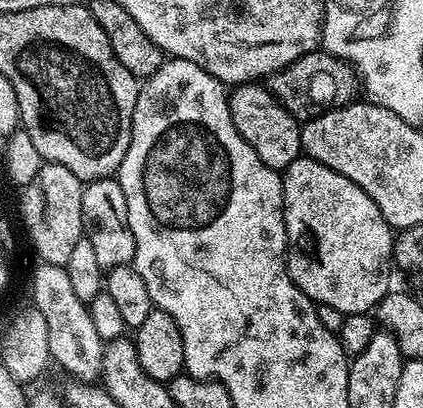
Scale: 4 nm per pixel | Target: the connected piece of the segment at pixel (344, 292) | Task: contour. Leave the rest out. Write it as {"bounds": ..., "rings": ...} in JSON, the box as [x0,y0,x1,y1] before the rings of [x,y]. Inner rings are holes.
{"bounds":[282,157,394,313],"rings":[[[301,157],[295,159],[289,167],[282,172],[284,181],[284,224],[288,249],[286,262],[288,276],[294,281],[306,297],[310,297],[317,305],[330,305],[338,309],[338,313],[371,312],[379,307],[380,302],[390,290],[388,278],[394,268],[392,244],[394,242],[394,229],[382,217],[382,209],[370,201],[370,197],[361,187],[354,185],[350,177],[340,171],[330,169],[318,161]]]}

